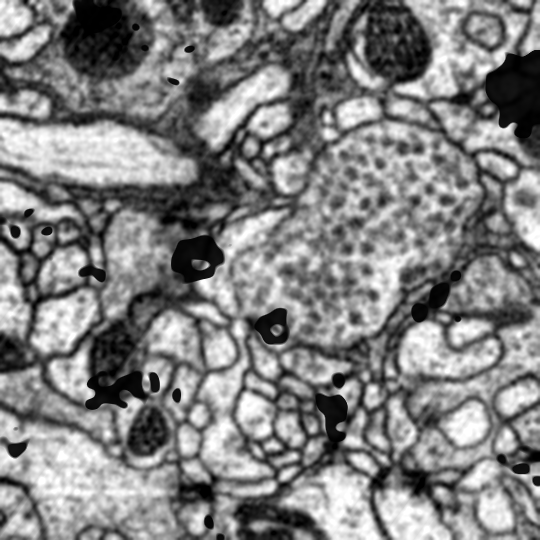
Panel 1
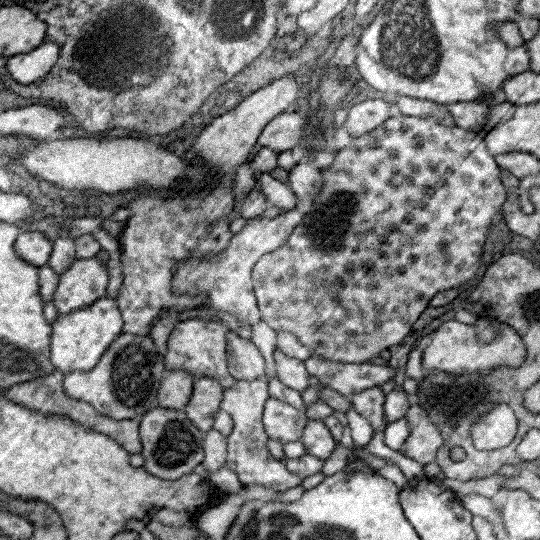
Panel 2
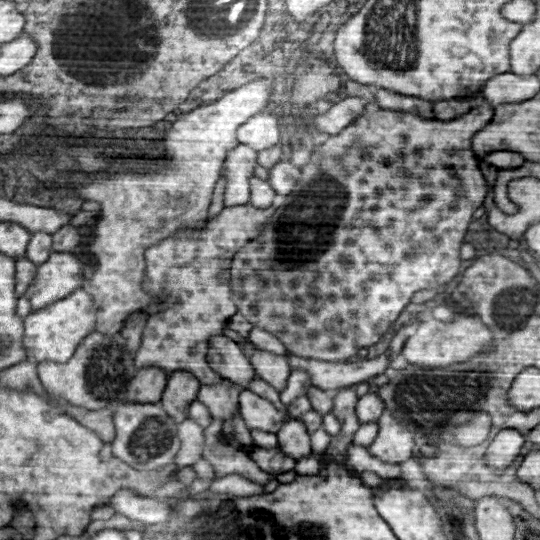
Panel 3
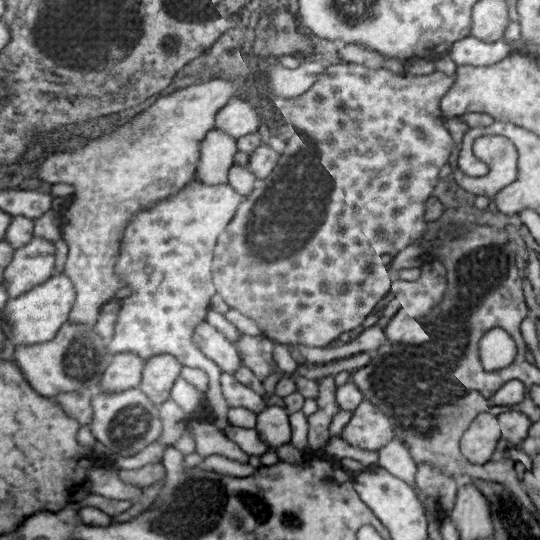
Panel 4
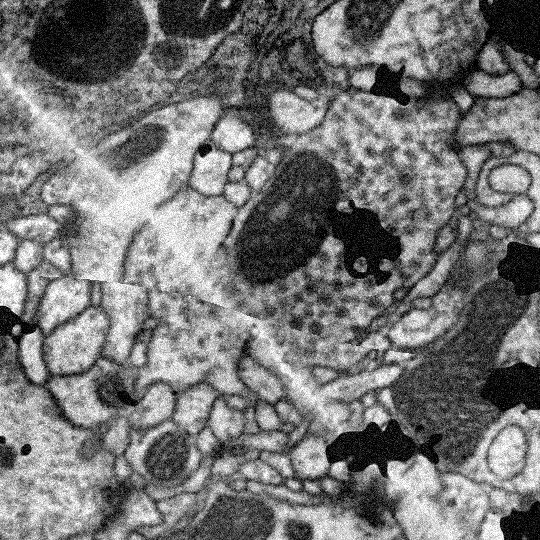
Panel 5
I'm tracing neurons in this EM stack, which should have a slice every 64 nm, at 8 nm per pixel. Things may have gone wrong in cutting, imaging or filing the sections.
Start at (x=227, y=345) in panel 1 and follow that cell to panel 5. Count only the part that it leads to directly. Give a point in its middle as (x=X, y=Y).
(x=255, y=377)

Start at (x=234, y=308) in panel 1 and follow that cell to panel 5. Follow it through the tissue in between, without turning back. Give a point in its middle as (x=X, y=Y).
(x=173, y=279)

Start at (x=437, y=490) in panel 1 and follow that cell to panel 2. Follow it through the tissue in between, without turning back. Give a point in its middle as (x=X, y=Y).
(x=478, y=506)

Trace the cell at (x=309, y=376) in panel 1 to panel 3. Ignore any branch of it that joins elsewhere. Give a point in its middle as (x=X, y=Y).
(x=326, y=376)

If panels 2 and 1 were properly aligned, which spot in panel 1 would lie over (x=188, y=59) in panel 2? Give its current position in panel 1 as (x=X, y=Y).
(x=172, y=50)

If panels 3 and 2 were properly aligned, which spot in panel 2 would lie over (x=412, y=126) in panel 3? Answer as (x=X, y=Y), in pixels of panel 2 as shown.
(x=430, y=129)

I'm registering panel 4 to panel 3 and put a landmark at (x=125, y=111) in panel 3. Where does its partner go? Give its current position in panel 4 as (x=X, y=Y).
(x=107, y=92)

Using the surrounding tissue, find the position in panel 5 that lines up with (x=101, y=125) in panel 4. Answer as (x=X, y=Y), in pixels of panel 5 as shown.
(x=100, y=137)

